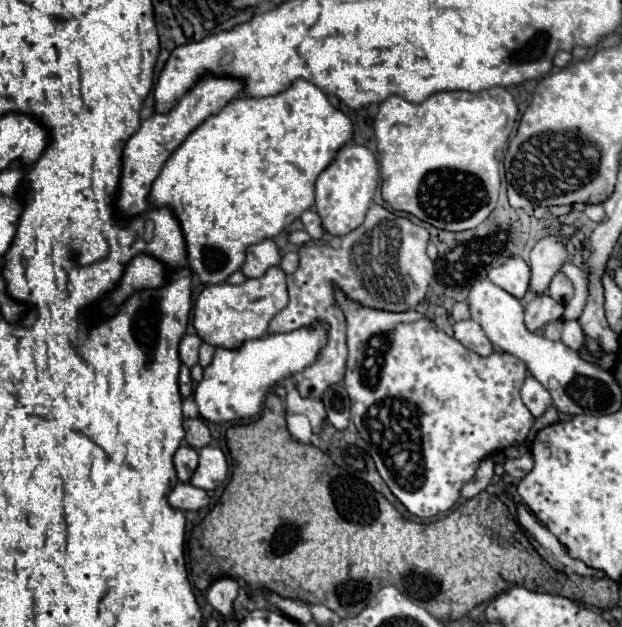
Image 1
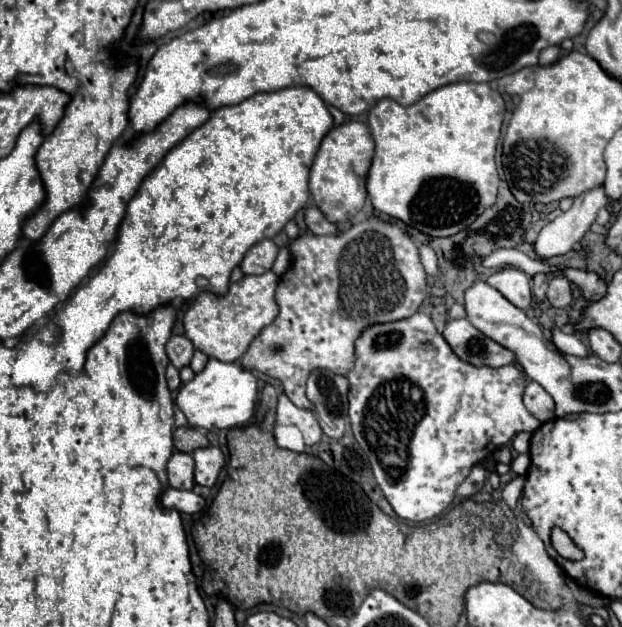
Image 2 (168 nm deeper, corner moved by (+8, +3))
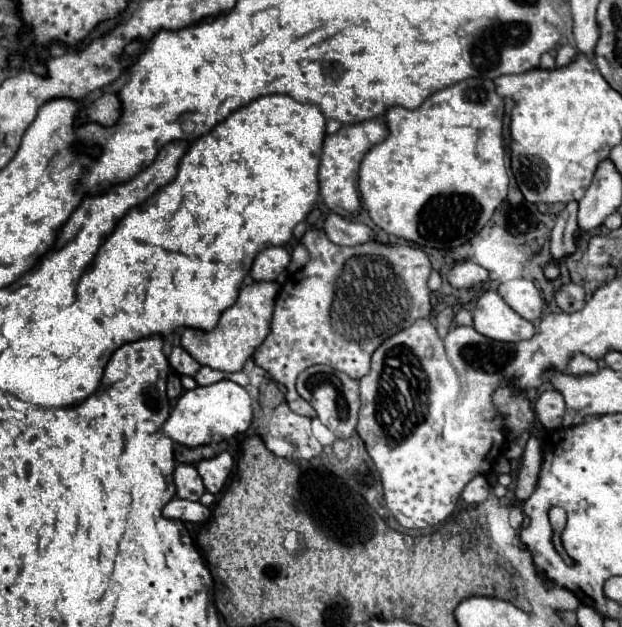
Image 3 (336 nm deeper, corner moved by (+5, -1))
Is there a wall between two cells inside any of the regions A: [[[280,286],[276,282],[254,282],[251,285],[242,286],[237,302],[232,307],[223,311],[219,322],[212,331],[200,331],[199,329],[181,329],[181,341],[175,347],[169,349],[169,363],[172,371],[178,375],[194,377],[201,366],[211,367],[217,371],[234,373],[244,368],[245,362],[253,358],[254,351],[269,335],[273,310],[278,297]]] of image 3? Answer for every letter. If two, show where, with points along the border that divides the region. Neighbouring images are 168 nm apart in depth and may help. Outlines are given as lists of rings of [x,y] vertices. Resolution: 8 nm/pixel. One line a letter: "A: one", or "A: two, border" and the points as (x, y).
A: two, border (177, 344), (182, 346), (202, 365)

